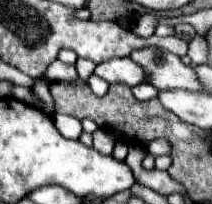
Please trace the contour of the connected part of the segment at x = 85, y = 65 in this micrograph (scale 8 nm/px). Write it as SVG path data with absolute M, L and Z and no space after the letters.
M79 58L77 64L75 64L75 68L77 68L77 72L79 72L79 78L81 78L81 80L87 80L87 78L93 74L93 70L95 70L95 62L91 62L91 60L87 60L87 58Z

